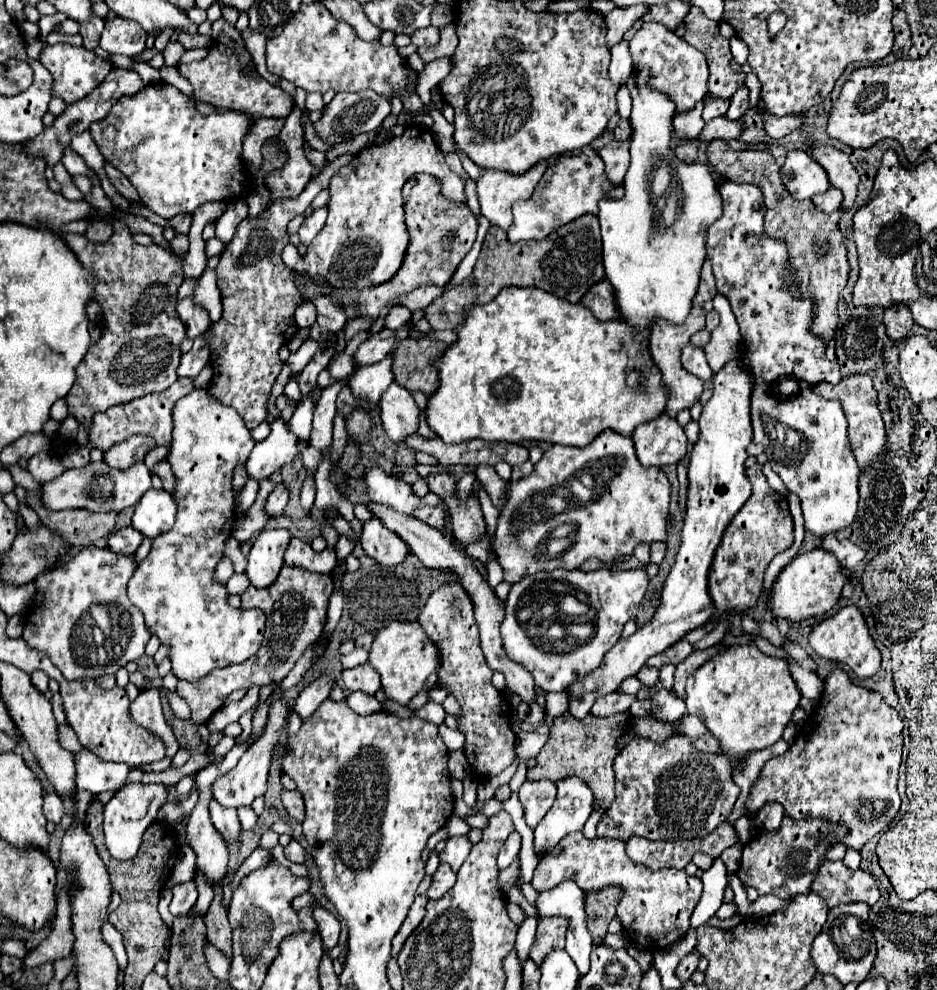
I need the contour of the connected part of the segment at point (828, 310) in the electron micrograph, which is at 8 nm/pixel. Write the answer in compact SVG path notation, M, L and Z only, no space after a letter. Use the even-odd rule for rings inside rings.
M711 142L707 148L709 166L715 174L723 174L727 180L755 184L765 196L765 232L787 242L789 260L795 268L801 296L815 300L813 332L825 342L835 334L837 328L837 300L849 276L847 248L839 226L831 222L829 214L815 208L811 202L797 202L787 192L781 180L781 168L769 150L733 150L727 142Z

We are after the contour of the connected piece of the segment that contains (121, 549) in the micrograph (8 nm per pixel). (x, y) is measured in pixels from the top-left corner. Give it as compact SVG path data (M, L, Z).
M123 526L109 536L109 548L119 554L135 554L141 542L143 542L143 534L131 526Z

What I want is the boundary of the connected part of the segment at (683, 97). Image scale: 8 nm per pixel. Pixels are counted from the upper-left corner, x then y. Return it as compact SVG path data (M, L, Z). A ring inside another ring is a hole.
M643 24L639 32L631 38L629 52L635 70L641 70L645 66L649 68L649 88L663 92L671 102L675 102L675 114L693 110L695 104L705 98L709 70L703 52L689 46L681 36L677 36L663 24Z

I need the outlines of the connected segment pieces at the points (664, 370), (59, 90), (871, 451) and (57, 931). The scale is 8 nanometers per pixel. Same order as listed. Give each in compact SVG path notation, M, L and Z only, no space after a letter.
M705 260L703 264L703 272L701 272L701 284L699 284L699 294L697 294L697 300L693 302L693 312L689 314L689 318L685 320L685 324L681 326L675 326L675 324L669 324L665 320L657 320L655 326L653 326L653 332L651 332L651 358L655 362L655 366L661 370L661 382L663 386L669 388L669 400L667 400L667 412L671 416L675 416L679 410L683 408L689 408L693 406L693 402L699 400L701 392L703 392L703 380L699 380L697 376L689 374L683 364L681 364L681 350L689 344L689 338L703 330L705 328L705 310L703 310L703 304L707 300L711 300L713 296L717 294L717 288L715 288L715 280L713 280L713 272L709 268L709 260Z
M61 42L61 44L53 44L53 46L47 46L43 52L41 52L41 58L39 62L51 72L53 76L53 96L61 96L67 104L71 102L77 102L81 98L85 98L87 94L91 94L103 80L105 76L111 72L111 62L95 56L91 50L87 48L77 48L77 46L71 46L67 42Z
M853 374L841 378L839 384L829 384L829 382L819 382L813 386L815 394L821 398L837 398L843 406L845 418L849 422L847 434L849 434L849 446L851 452L859 464L859 468L865 472L873 466L873 462L885 458L887 454L887 432L885 432L885 422L879 410L879 400L877 400L877 390L873 388L873 380L869 374Z
M69 882L63 884L59 896L57 896L57 916L53 920L51 934L45 942L41 942L35 950L31 950L23 958L25 968L41 966L49 960L59 960L69 956L73 946L73 934L71 934L71 908L69 908Z

